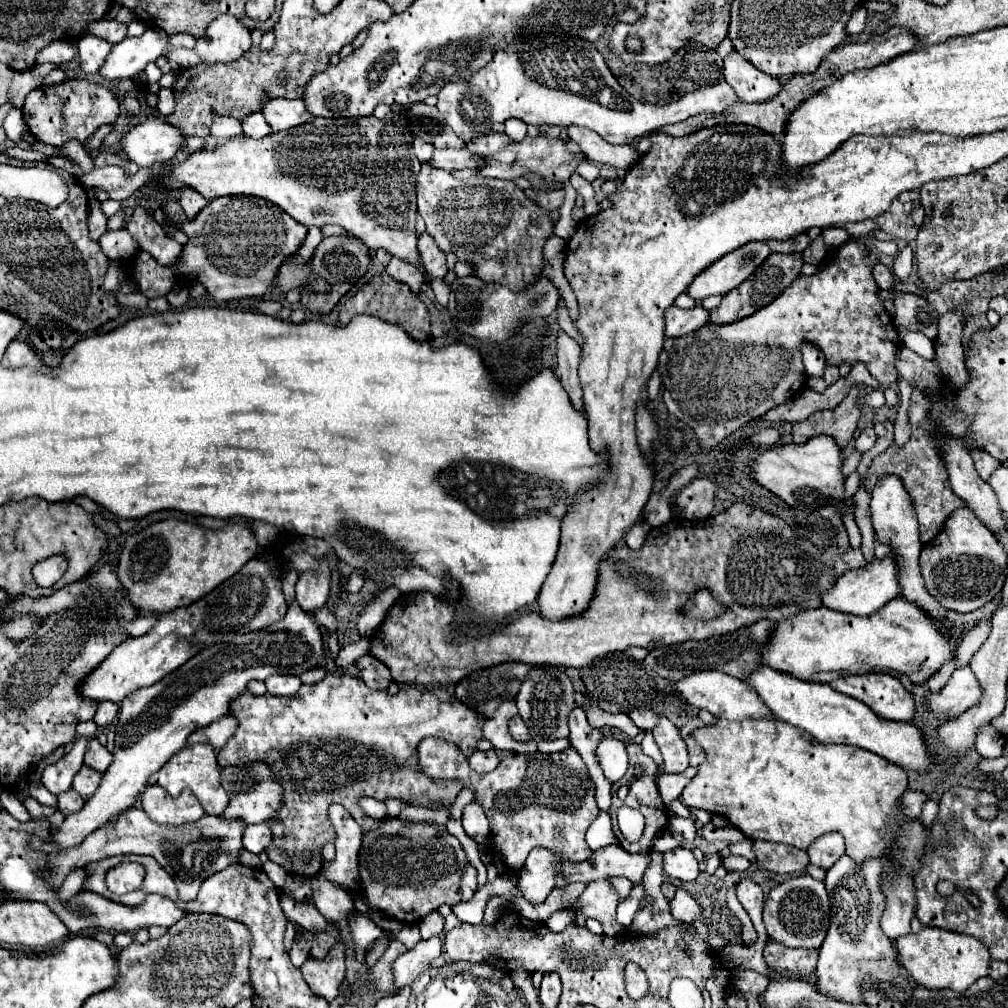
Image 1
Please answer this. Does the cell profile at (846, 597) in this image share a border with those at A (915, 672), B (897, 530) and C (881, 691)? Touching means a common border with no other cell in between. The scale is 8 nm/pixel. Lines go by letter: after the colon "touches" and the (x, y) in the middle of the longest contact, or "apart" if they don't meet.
A: touches (857, 614)
B: touches (898, 571)
C: apart

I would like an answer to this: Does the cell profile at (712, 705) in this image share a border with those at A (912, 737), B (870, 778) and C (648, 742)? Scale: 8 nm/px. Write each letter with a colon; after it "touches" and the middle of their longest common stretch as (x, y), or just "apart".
A: touches (758, 696)
B: touches (742, 718)
C: apart

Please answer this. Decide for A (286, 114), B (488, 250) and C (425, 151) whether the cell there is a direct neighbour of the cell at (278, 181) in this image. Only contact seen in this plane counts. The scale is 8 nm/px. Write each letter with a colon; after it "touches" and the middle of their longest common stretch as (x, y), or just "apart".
A: touches (293, 127)
B: touches (415, 188)
C: touches (414, 151)

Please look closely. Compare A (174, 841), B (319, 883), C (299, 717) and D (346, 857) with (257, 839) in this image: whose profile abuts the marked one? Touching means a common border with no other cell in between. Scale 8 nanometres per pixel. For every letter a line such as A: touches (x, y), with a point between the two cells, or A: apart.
A: touches (242, 837)
B: apart
C: touches (272, 836)
D: apart

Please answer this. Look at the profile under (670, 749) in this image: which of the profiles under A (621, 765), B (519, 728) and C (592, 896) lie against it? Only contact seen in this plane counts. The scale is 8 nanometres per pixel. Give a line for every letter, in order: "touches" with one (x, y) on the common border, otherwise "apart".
A: apart
B: apart
C: apart

